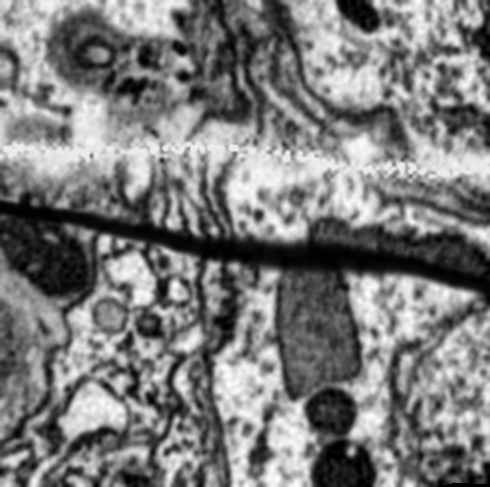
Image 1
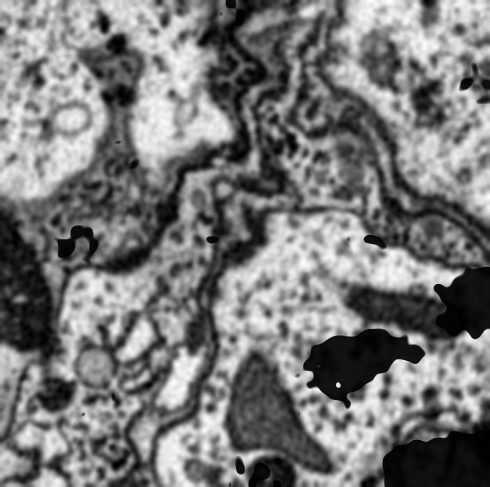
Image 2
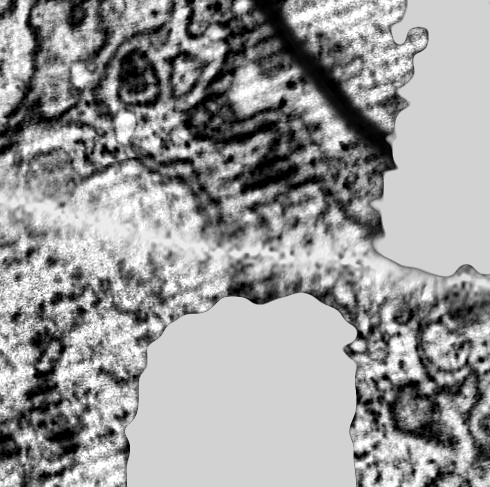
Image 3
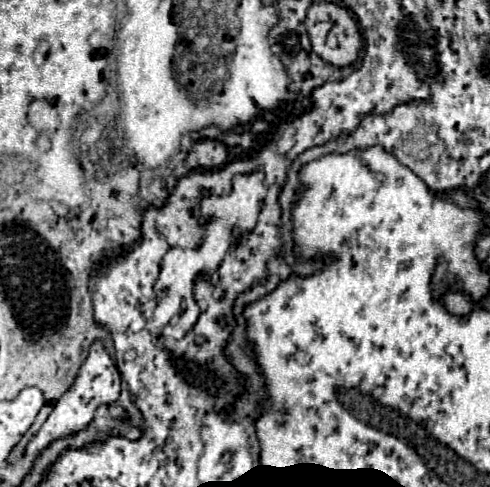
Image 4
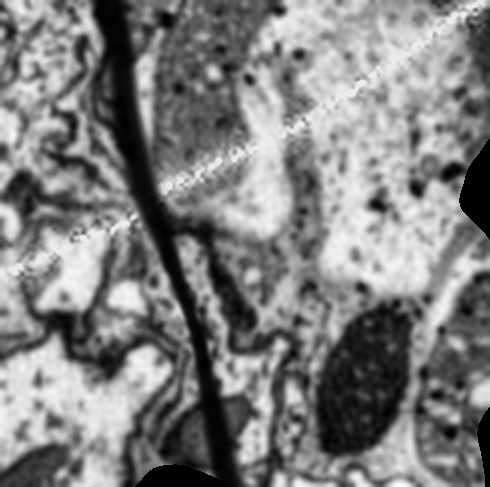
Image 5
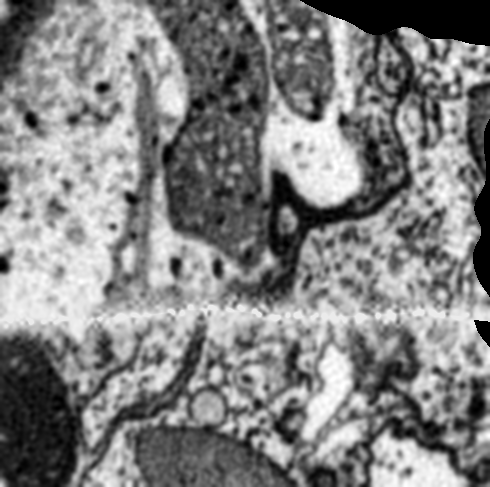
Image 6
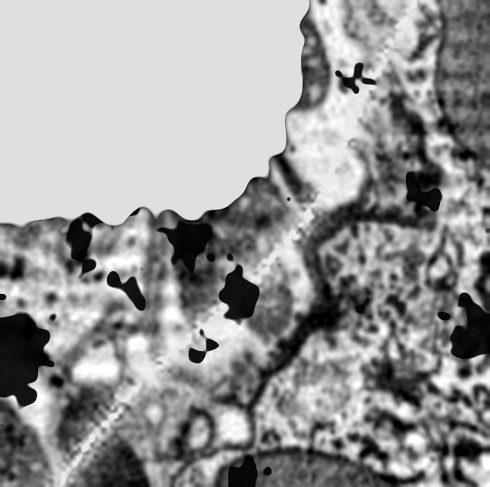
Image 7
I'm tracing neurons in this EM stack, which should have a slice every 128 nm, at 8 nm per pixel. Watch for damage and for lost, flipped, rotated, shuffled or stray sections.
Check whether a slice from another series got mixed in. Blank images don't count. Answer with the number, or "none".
none

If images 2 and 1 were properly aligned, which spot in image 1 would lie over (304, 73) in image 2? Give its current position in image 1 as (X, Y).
(322, 33)

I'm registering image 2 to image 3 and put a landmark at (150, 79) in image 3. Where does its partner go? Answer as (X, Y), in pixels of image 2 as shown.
(333, 135)

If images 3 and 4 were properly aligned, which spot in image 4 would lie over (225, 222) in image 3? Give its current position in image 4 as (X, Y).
(250, 190)

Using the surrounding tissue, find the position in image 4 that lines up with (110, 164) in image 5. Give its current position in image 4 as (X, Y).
(348, 121)

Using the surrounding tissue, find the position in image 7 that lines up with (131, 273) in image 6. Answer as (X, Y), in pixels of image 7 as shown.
(161, 294)

